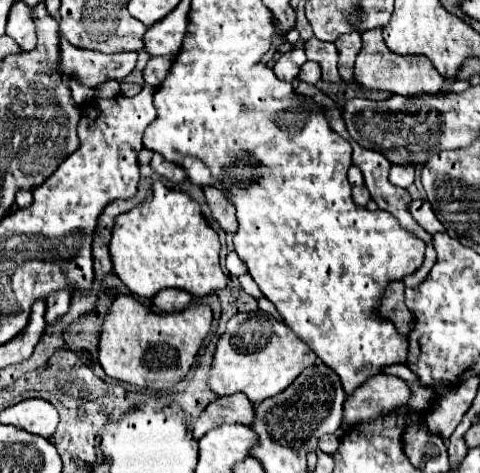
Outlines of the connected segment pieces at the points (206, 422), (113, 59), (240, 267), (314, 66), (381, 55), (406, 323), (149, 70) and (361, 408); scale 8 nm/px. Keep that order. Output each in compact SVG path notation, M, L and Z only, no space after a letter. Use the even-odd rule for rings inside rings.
M236 393L228 397L218 397L204 409L204 413L194 423L194 437L202 439L210 429L220 427L224 423L252 425L254 411L256 411L256 405L246 395Z
M66 39L60 41L62 51L62 71L66 75L78 75L88 87L98 87L106 79L124 79L136 67L138 53L124 51L120 55L104 55L96 51L86 51L72 47Z
M230 251L230 253L228 253L228 257L226 257L226 269L228 269L232 275L236 275L236 277L248 273L248 267L246 267L244 261L236 255L236 251Z
M306 61L306 67L302 65L302 69L300 69L300 79L302 79L302 81L316 85L316 81L318 81L320 77L322 77L322 69L320 69L318 63ZM304 71L306 71L306 73L304 73Z
M382 29L366 31L366 33L370 33L370 43L364 43L362 55L358 55L356 67L354 67L354 77L362 87L390 91L390 93L398 93L404 97L440 91L444 79L436 71L436 67L432 67L432 63L428 63L428 59L424 59L422 55L396 55L394 51L388 51Z
M396 281L386 289L386 295L382 299L380 315L390 319L395 325L397 331L404 336L408 336L415 326L415 319L412 311L408 311L404 303L404 283Z
M150 57L148 65L144 69L144 81L152 87L158 87L158 83L166 79L170 65L172 65L170 57Z
M378 375L368 379L346 398L342 424L345 428L380 417L404 407L410 399L410 387L396 375Z

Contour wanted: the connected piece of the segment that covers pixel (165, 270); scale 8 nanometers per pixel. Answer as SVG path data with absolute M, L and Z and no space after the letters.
M154 183L152 201L148 203L148 209L134 207L118 215L114 229L112 229L110 257L112 257L112 263L116 265L116 275L134 295L146 297L146 299L152 299L158 291L168 289L168 287L188 291L192 297L206 297L210 293L224 289L228 279L220 269L218 253L220 253L218 235L204 221L200 213L200 205L194 199L190 199L186 193L166 189L162 183Z

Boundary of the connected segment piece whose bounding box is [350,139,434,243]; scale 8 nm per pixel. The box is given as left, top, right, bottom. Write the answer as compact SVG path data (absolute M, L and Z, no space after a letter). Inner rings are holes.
M350 139L350 145L354 149L352 163L362 169L366 187L372 193L372 199L378 203L378 207L392 213L408 233L416 235L424 243L432 243L434 237L426 229L422 229L418 221L412 217L412 213L408 211L408 205L412 203L408 189L396 187L388 181L388 171L392 163L388 163L388 159L382 153L360 147L354 139Z

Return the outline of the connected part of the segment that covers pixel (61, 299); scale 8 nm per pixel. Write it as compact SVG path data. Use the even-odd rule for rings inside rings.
M56 291L46 301L46 325L54 323L58 317L62 317L70 307L70 293L68 291Z

